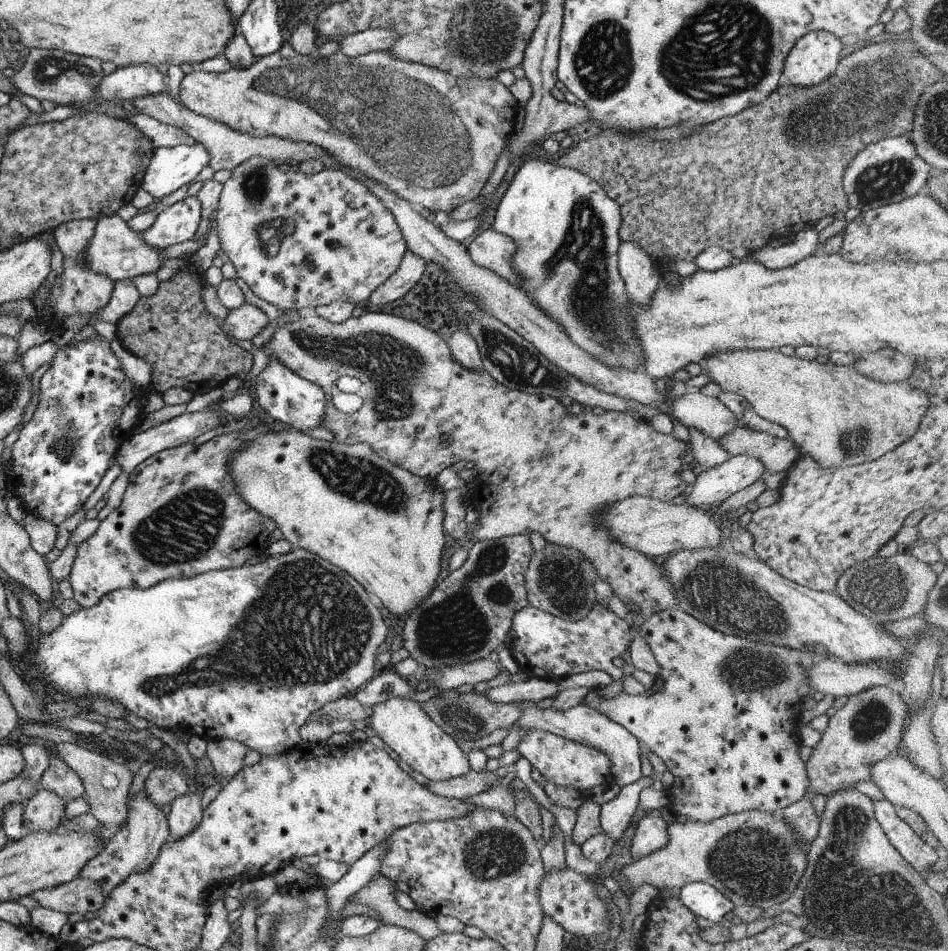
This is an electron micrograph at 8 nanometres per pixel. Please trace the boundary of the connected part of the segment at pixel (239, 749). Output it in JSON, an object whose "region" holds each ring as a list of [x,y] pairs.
{"region":[[[215,739],[206,743],[205,756],[214,768],[217,781],[228,783],[244,766],[247,747],[233,739]]]}

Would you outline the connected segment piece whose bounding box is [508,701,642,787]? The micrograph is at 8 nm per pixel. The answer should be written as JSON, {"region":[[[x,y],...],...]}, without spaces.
{"region":[[[517,701],[516,703],[522,710],[522,714],[518,718],[516,724],[512,725],[508,729],[508,732],[510,732],[514,726],[521,727],[524,731],[529,730],[530,728],[534,728],[539,729],[540,731],[550,732],[551,734],[563,737],[564,739],[569,739],[570,741],[581,743],[582,745],[596,748],[599,752],[607,755],[607,758],[610,762],[611,780],[620,787],[634,783],[635,780],[641,776],[641,771],[639,769],[639,754],[641,754],[640,749],[642,749],[641,744],[630,732],[627,732],[616,722],[609,720],[609,718],[607,718],[604,714],[598,713],[595,709],[590,709],[589,707],[581,704],[564,711],[554,711],[552,707],[542,711],[535,707],[535,703],[529,703],[525,701]]]}

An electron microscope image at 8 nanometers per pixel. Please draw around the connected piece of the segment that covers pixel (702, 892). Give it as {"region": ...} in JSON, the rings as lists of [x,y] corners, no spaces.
{"region":[[[702,882],[685,883],[677,897],[694,915],[705,918],[711,925],[721,922],[735,907],[723,893]]]}

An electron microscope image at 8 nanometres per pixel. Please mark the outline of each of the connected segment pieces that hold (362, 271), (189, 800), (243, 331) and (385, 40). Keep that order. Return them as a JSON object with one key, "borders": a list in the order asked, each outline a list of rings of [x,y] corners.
{"borders":[[[[260,156],[251,157],[238,164],[231,171],[231,176],[222,184],[216,213],[214,228],[219,238],[220,249],[233,264],[236,276],[245,282],[257,298],[272,304],[279,312],[283,310],[298,311],[300,308],[309,308],[309,306],[315,308],[333,301],[343,301],[354,306],[363,305],[369,295],[393,274],[406,251],[402,232],[389,209],[386,209],[381,200],[362,182],[351,175],[346,175],[343,169],[322,168],[318,173],[307,174],[292,167],[287,172],[281,172],[276,163]]],[[[199,787],[194,794],[188,792],[169,804],[169,809],[165,811],[169,831],[167,840],[179,840],[199,824],[202,817],[201,792],[203,788]]],[[[243,303],[239,308],[229,311],[220,328],[225,334],[239,340],[250,340],[267,326],[269,318],[257,306]]],[[[369,28],[340,38],[341,50],[337,54],[367,55],[368,52],[387,51],[398,34],[393,29]]]]}

